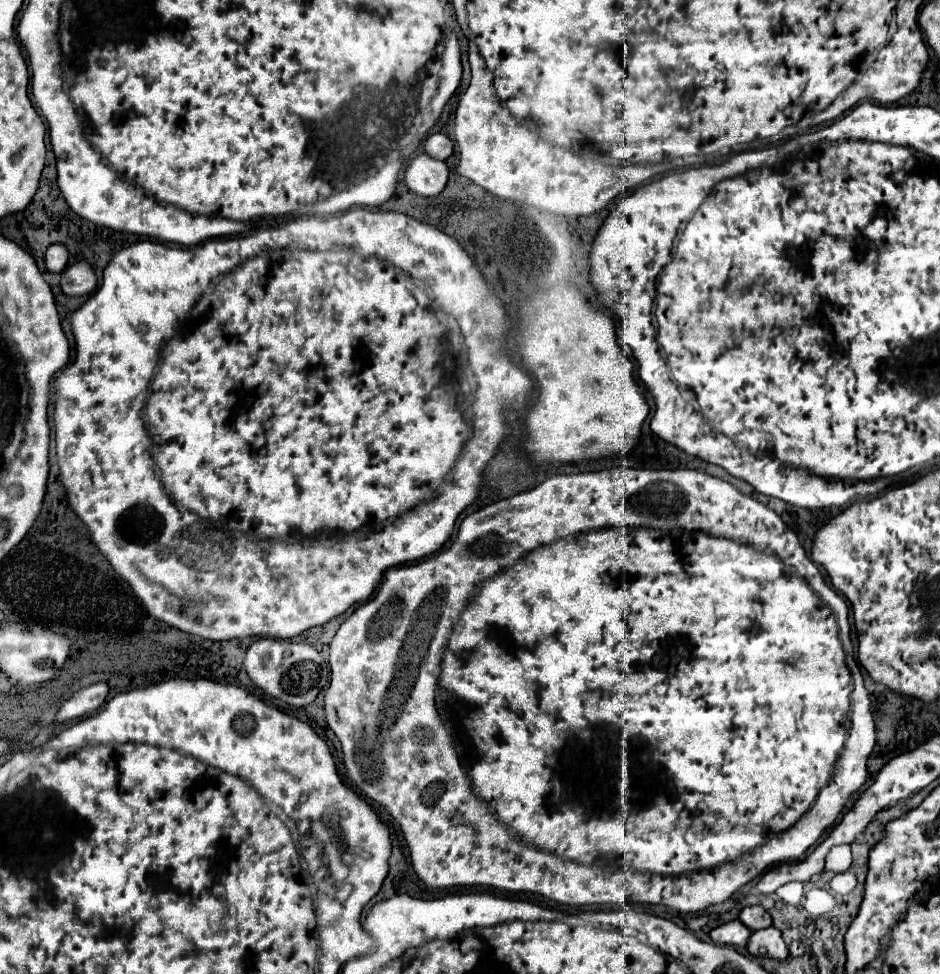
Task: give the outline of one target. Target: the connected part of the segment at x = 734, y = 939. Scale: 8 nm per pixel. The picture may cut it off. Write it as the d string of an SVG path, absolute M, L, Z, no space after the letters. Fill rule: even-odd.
M732 920L728 924L722 924L710 932L712 942L716 944L730 944L730 946L746 946L752 930L746 928L740 920Z

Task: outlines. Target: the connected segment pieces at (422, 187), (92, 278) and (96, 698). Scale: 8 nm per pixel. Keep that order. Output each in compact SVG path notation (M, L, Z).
M418 154L410 160L404 180L406 186L418 196L438 196L448 182L448 166L446 162Z
M78 262L68 266L62 272L62 280L60 280L60 288L66 296L84 296L96 290L96 274L92 270L90 264L86 262Z
M98 682L98 684L92 684L88 688L78 690L58 710L56 724L64 724L64 722L70 722L70 720L94 714L104 704L106 696L108 696L108 684L104 684L104 682Z

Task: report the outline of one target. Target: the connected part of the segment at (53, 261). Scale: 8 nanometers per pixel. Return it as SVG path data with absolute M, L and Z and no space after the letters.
M52 244L46 250L46 268L48 272L62 272L68 264L68 250L62 244Z

